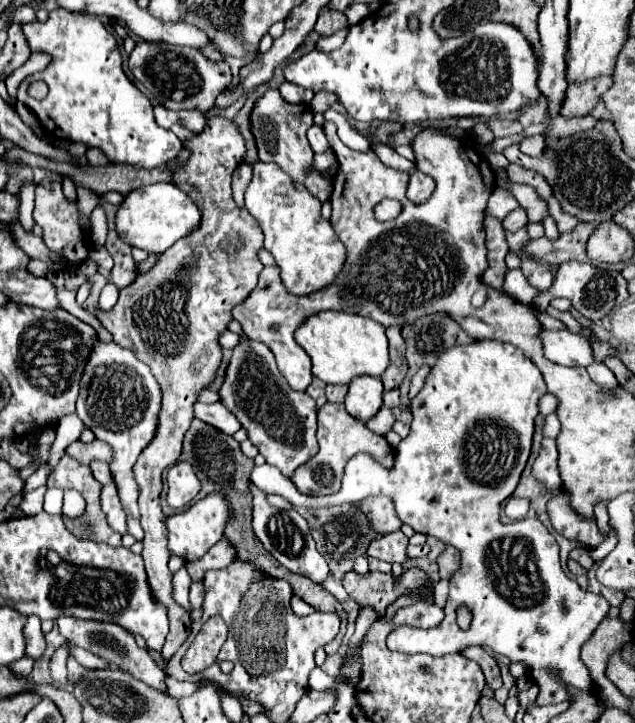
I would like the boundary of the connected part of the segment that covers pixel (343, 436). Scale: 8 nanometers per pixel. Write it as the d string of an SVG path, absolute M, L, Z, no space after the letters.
M326 403L318 411L318 443L320 443L320 451L308 463L300 465L292 475L292 483L296 485L296 489L306 495L328 495L338 491L344 475L344 467L348 459L352 459L352 453L368 451L384 467L392 467L394 461L394 449L388 445L388 441L382 435L368 431L364 423L348 415L344 405L338 403Z

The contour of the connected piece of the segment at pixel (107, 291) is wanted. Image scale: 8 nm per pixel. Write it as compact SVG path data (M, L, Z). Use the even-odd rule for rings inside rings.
M108 283L103 288L99 299L99 307L102 310L109 311L116 304L116 301L118 300L118 293L115 299L111 299L112 292L114 291L113 288L114 285L111 283Z

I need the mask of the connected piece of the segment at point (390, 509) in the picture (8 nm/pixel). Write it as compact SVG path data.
M369 497L360 502L360 509L363 513L370 515L370 523L376 531L382 535L396 531L402 527L402 521L398 519L394 511L394 503L390 497Z

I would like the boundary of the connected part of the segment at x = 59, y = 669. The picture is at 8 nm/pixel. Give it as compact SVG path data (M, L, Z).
M66 645L60 647L52 661L50 661L50 673L52 673L52 679L60 685L66 685L68 683L68 671L66 671L66 657L68 657L68 651L66 651Z

